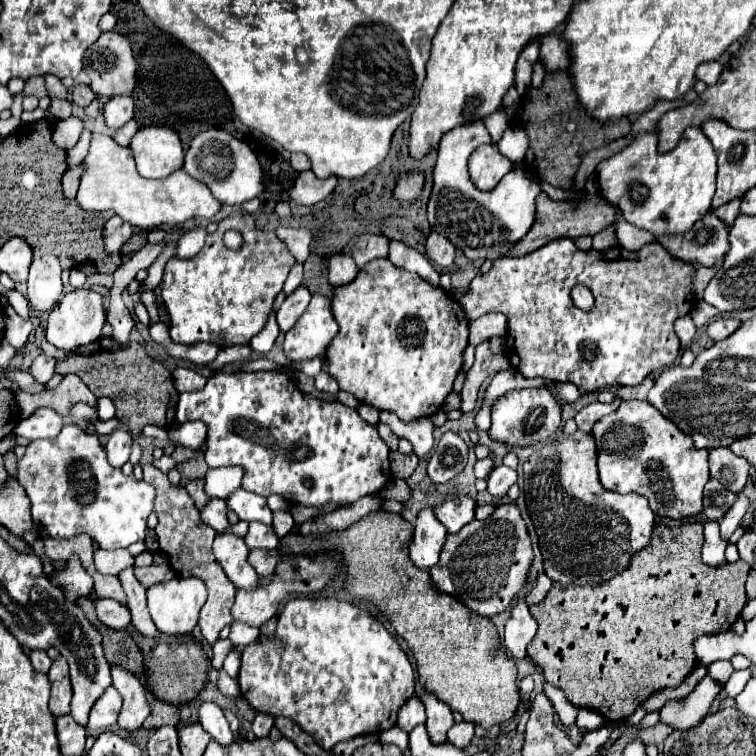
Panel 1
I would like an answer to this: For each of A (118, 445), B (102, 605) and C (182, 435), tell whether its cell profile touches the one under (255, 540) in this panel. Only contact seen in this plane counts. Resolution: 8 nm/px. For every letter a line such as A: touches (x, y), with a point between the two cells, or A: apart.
A: apart
B: apart
C: apart

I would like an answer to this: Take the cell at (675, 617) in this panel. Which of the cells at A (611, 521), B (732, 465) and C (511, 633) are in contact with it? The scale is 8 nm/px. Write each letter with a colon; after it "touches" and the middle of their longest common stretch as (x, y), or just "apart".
A: touches (612, 578)
B: apart
C: touches (535, 633)

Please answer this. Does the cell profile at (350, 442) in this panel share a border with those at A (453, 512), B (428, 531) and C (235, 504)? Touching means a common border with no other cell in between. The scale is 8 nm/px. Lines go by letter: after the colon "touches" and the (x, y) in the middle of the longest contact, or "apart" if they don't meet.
A: apart
B: apart
C: touches (254, 492)

